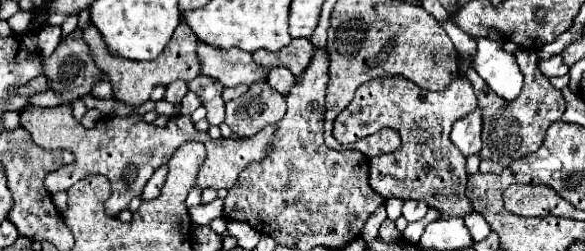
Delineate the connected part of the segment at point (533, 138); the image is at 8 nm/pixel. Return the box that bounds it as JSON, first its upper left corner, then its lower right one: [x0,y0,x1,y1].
[467,47,565,173]

